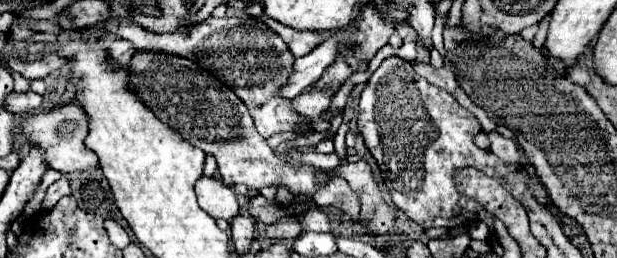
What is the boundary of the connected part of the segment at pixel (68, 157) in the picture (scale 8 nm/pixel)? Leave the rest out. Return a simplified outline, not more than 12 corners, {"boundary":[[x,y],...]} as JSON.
{"boundary":[[75,103],[25,117],[19,133],[55,171],[93,169]]}

